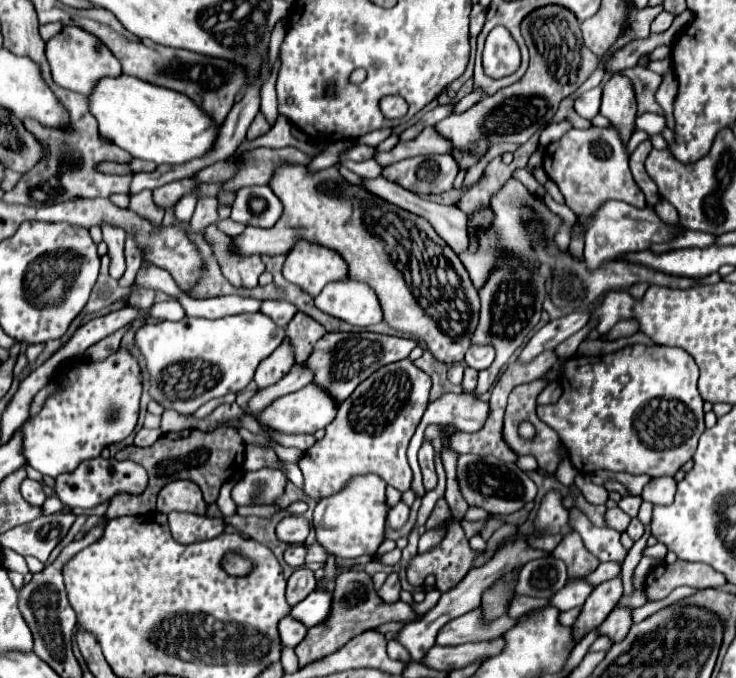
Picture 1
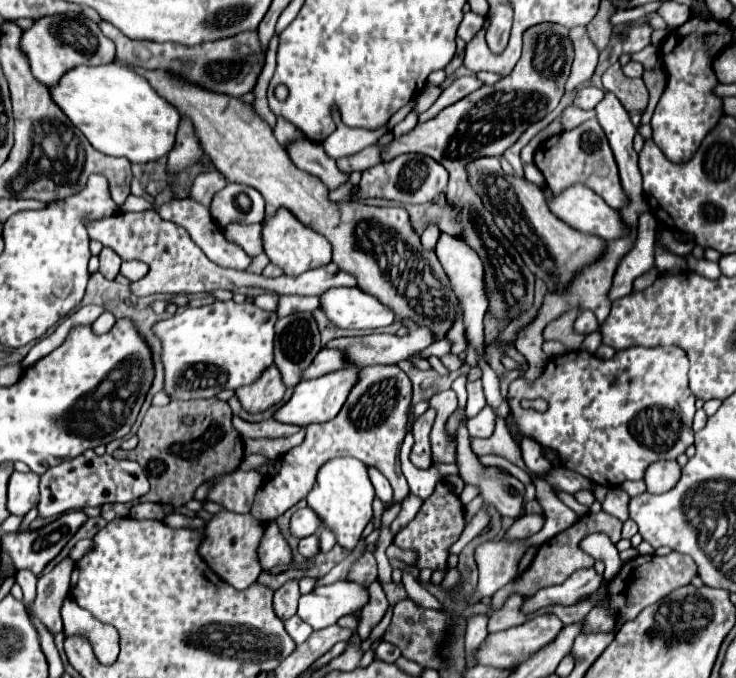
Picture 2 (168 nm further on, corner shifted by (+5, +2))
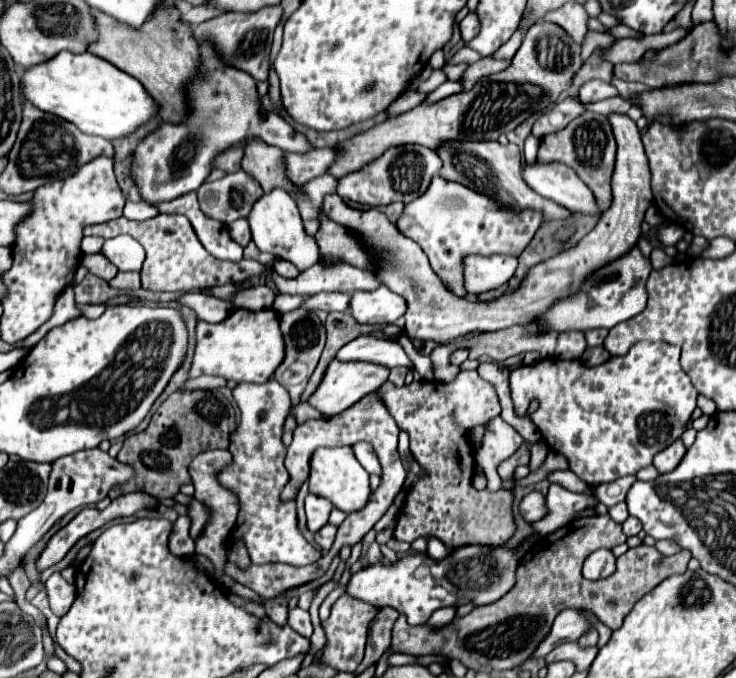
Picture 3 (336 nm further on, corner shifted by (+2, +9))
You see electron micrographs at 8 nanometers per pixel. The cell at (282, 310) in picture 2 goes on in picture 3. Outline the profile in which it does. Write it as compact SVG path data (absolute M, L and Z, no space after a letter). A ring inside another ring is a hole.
M319 292L315 296L309 296L305 300L305 308L309 310L325 310L325 312L347 312L351 294L341 294L341 292Z

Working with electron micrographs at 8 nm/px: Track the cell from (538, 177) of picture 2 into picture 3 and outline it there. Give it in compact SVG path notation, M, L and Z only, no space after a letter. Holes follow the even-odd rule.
M530 134L524 143L524 158L527 164L534 164L537 161L537 152L540 140Z

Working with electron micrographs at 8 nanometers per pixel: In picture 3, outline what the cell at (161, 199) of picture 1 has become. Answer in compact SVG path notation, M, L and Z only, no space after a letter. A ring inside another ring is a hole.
M265 6L263 10L257 10L255 14L223 14L219 18L213 18L209 22L203 22L195 26L195 38L197 42L213 42L227 64L245 70L255 80L267 80L269 76L269 52L273 42L273 30L277 22L281 20L283 8L277 6Z

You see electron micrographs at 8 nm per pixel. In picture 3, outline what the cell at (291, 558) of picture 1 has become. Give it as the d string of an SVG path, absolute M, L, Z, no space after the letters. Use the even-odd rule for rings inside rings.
M331 524L323 526L323 528L315 534L315 542L319 544L319 548L321 548L323 552L327 552L327 550L331 548L331 544L333 544L333 540L335 540L335 534L337 534L337 526L331 526Z

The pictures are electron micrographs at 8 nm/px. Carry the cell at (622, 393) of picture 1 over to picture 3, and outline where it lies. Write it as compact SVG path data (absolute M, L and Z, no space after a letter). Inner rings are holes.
M637 342L635 346L631 346L631 350L623 356L611 356L607 362L599 364L599 366L585 366L579 360L559 360L559 358L547 358L541 360L533 366L519 366L517 370L511 372L511 398L515 404L515 412L519 416L525 416L529 404L533 400L539 402L539 408L531 414L531 420L537 424L537 428L541 430L543 440L547 442L547 446L553 452L559 452L567 458L569 462L569 470L575 472L589 488L597 488L599 484L605 482L613 482L621 476L629 476L629 474L637 474L641 468L649 466L653 462L653 456L661 450L665 450L669 444L673 444L677 438L681 438L681 434L685 432L685 426L691 422L691 414L695 410L695 402L697 402L697 392L693 390L693 384L689 380L689 376L683 372L681 364L679 364L679 348L667 342Z

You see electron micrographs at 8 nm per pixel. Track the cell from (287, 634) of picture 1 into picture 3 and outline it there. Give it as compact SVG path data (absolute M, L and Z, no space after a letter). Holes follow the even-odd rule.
M293 608L289 610L289 620L287 624L301 636L309 638L313 634L313 624L311 624L311 618L309 618L309 612L307 610L301 610L301 608Z

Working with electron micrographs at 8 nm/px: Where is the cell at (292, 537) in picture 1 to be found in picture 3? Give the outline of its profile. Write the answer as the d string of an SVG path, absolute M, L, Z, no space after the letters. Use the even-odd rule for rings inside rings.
M307 494L305 498L305 512L307 512L307 526L311 532L317 532L319 528L323 528L329 520L329 512L331 512L333 504L327 498L315 496L315 494Z

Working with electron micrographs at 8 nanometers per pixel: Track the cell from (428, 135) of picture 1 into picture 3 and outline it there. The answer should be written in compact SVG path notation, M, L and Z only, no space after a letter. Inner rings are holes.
M333 148L311 150L311 154L287 154L283 156L283 166L287 166L287 176L295 186L303 186L311 178L323 176L335 158Z

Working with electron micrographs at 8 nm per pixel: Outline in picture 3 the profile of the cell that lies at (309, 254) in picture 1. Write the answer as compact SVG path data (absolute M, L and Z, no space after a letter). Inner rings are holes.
M273 188L271 192L265 192L263 198L259 198L255 202L255 206L251 208L251 214L247 216L247 222L249 222L249 228L251 228L251 240L255 242L255 246L261 252L281 256L283 260L293 262L299 270L307 270L309 266L313 266L315 262L321 260L319 246L317 246L313 236L305 234L295 198L287 190Z

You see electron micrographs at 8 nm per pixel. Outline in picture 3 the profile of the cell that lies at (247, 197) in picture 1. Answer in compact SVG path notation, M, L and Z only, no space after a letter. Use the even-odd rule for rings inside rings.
M237 170L219 180L205 182L197 194L203 214L229 226L237 218L245 218L251 212L255 200L263 196L263 188L253 176Z

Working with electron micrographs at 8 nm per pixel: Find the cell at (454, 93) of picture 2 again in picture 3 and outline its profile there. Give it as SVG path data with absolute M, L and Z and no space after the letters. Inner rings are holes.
M487 56L487 58L481 58L479 62L471 64L471 66L467 68L467 72L463 74L463 78L461 78L465 90L469 90L479 78L483 78L483 76L487 76L487 74L493 74L493 72L505 70L505 68L509 66L509 62L511 62L511 60L497 60L497 58Z

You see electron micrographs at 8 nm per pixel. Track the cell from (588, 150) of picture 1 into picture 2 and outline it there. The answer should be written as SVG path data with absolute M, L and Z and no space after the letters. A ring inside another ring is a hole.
M590 119L578 125L576 129L546 139L536 151L534 163L546 177L546 185L552 189L552 193L562 193L564 189L568 189L568 185L582 183L592 191L596 191L608 205L612 205L612 209L622 209L624 205L628 205L628 195L620 185L620 175L612 149L596 119Z

